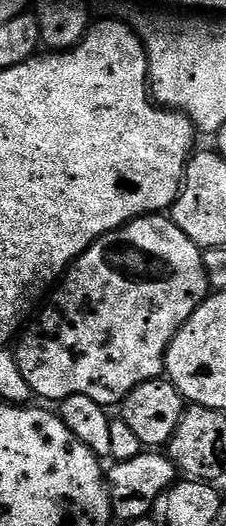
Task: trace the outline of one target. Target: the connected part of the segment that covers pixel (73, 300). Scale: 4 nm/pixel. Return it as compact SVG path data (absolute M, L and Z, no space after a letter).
M165 215L136 217L91 243L85 254L65 270L65 276L44 302L45 310L43 305L32 318L33 326L31 321L16 342L19 371L27 379L30 394L54 403L71 395L87 395L95 403L117 407L135 387L158 380L165 373L165 356L175 335L210 296L202 252L201 246L187 239Z

